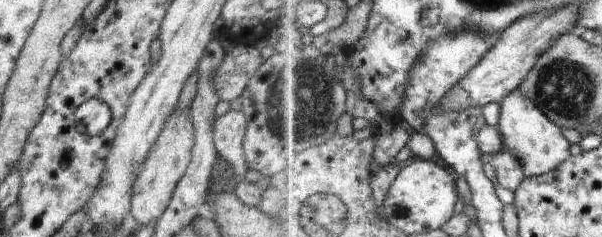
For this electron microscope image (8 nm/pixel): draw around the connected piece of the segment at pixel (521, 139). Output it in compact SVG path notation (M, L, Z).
M522 89L506 97L501 107L498 126L505 138L505 146L522 161L527 177L541 177L557 171L573 155L573 145L566 139L564 131Z

